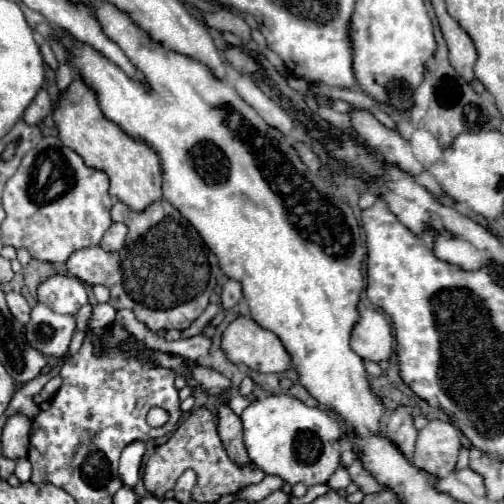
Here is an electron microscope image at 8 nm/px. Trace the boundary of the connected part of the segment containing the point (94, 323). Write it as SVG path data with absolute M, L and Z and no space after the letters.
M96 304L92 310L92 318L90 318L90 326L92 328L104 328L114 324L116 318L116 310L110 304Z

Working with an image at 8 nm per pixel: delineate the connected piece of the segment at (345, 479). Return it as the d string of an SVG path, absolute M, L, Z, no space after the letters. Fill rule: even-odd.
M338 468L338 470L332 474L332 478L328 480L328 488L332 490L346 489L350 482L352 482L352 480L350 480L348 470L346 470L346 468Z

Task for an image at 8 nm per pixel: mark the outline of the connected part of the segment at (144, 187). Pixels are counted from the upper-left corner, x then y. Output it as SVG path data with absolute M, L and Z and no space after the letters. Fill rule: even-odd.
M80 78L70 84L66 96L58 102L54 122L58 126L62 144L72 148L84 160L84 164L102 170L110 178L112 198L124 202L134 212L142 212L148 204L162 200L162 172L156 152L150 146L132 140L120 126L106 120L96 102L96 94Z

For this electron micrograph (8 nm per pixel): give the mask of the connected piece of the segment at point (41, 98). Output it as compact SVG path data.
M40 90L38 92L38 96L32 100L32 104L28 106L28 110L24 112L24 122L26 124L32 124L32 126L36 126L36 124L40 124L48 114L52 114L52 100L50 100L50 96L48 96L48 92L46 90Z

